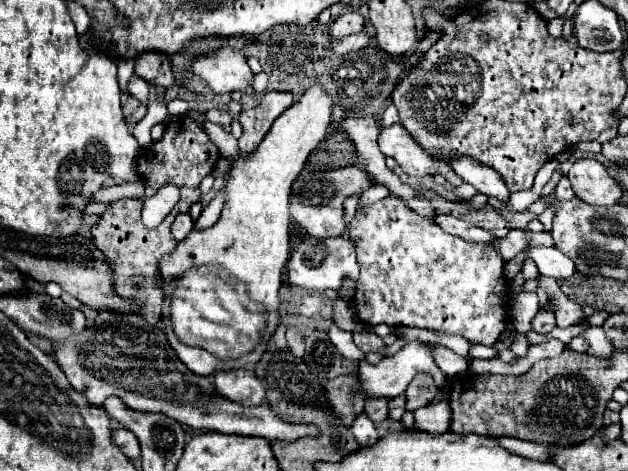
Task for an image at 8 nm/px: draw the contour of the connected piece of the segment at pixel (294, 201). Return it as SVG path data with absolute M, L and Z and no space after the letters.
M341 167L335 171L303 171L297 181L293 183L293 195L291 195L291 219L299 223L303 229L307 229L309 235L325 239L325 237L339 237L345 233L345 199L363 193L369 187L375 187L377 183L369 179L369 175L357 167Z

